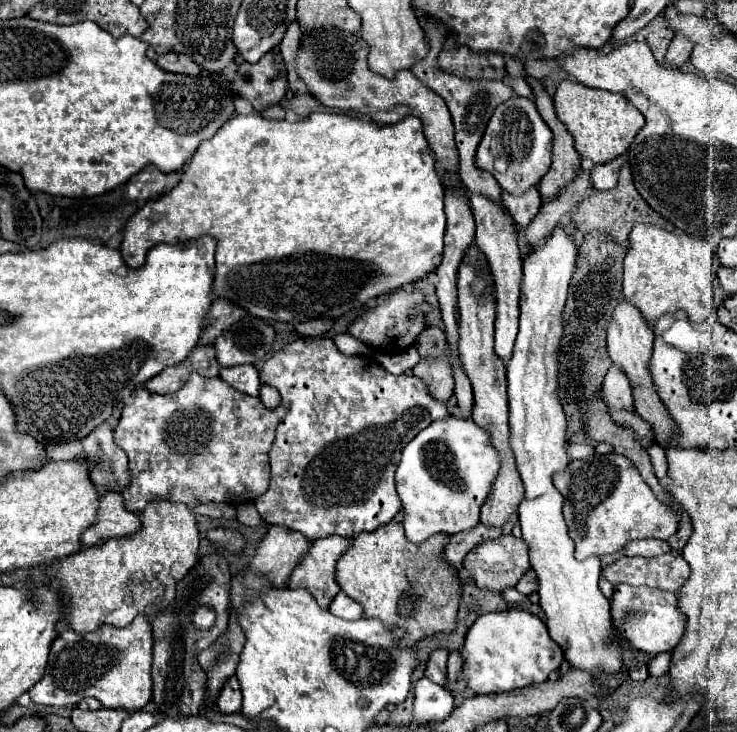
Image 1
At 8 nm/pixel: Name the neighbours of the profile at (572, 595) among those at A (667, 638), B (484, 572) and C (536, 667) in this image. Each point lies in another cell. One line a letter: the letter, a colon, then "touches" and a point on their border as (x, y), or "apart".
A: touches (611, 619)
B: touches (528, 551)
C: touches (554, 640)

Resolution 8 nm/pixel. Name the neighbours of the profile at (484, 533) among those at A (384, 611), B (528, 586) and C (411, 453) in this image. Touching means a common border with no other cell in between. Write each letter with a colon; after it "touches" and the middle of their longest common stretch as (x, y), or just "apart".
A: touches (446, 560)
B: apart
C: touches (465, 530)

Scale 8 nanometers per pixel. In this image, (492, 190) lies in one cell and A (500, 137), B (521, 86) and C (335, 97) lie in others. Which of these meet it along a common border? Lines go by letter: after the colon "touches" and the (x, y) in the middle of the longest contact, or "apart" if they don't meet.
A: touches (480, 141)
B: touches (510, 86)
C: touches (449, 113)

